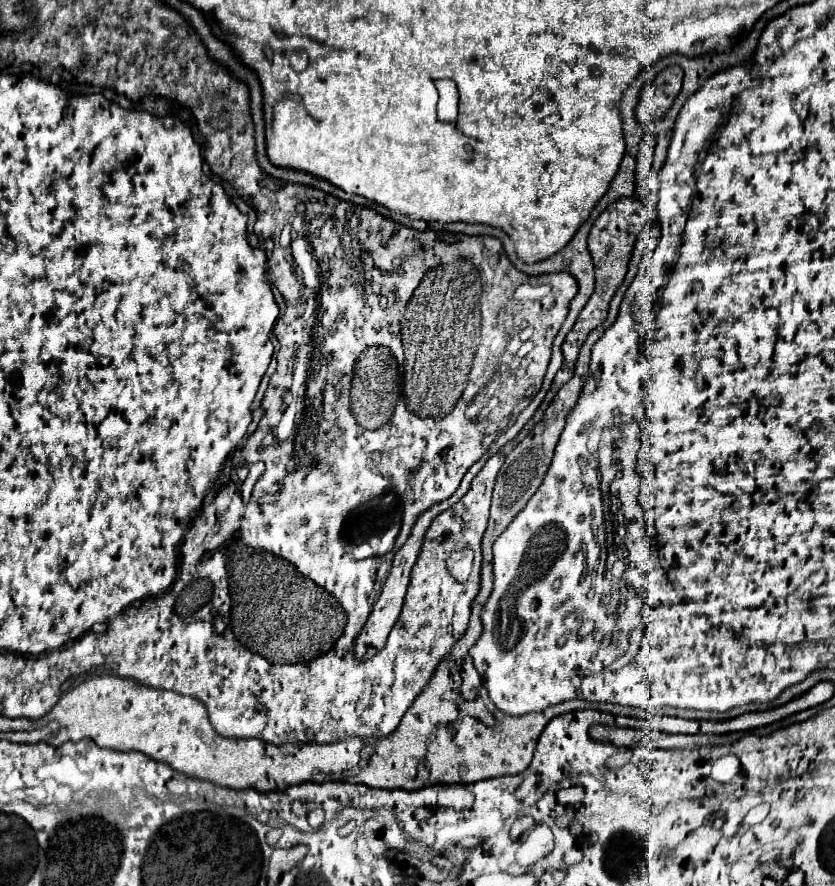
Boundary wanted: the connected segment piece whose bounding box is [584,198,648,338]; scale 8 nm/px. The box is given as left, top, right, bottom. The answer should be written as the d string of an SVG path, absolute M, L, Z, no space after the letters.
M620 198L616 200L612 206L608 206L598 220L594 222L590 236L588 236L588 244L594 244L594 268L596 268L596 290L590 296L590 300L584 306L584 338L588 332L592 332L596 326L600 326L608 314L608 304L616 292L616 288L620 286L620 282L626 276L628 270L628 260L634 248L634 242L638 238L638 234L642 232L644 224L648 220L648 210L632 198Z

